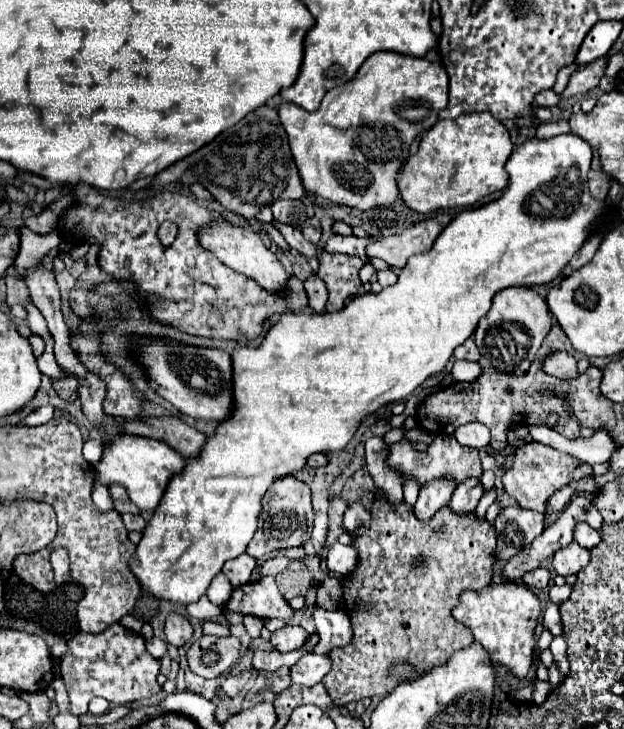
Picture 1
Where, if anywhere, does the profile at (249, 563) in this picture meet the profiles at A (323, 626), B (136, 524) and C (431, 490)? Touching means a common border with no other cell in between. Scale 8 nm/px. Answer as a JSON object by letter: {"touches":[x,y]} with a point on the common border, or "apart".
{"A":"apart","B":"apart","C":"apart"}

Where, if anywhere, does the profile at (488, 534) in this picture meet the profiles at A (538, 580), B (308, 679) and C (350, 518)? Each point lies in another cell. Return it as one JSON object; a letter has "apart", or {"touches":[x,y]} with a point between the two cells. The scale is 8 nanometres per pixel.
{"A":"apart","B":{"touches":[329,669]},"C":{"touches":[370,525]}}

